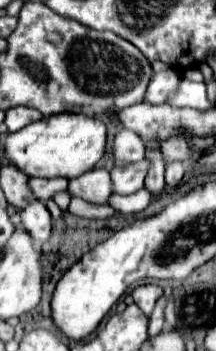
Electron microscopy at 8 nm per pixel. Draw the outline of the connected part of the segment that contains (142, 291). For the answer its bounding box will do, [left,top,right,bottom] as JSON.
[132,285,162,317]

